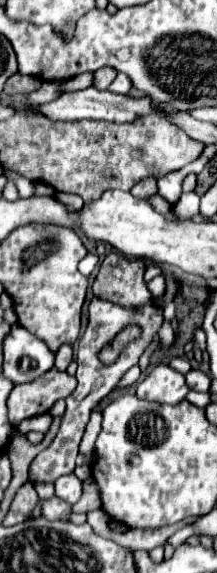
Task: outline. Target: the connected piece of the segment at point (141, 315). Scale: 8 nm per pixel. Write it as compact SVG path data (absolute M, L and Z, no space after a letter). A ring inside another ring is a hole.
M98 298L92 300L92 304L90 304L90 322L88 322L88 328L86 328L84 336L80 338L80 344L78 344L78 370L76 370L78 386L66 398L66 412L62 416L62 426L60 426L56 438L52 440L52 444L44 452L40 452L30 462L30 480L32 482L54 482L62 474L70 474L74 470L74 466L76 466L74 462L76 462L76 456L78 456L78 446L80 446L80 440L84 436L84 428L88 424L90 412L94 410L94 406L106 394L110 394L112 388L116 388L116 384L120 382L120 378L124 376L124 372L130 366L138 364L138 358L142 356L144 348L150 344L152 336L158 332L160 324L162 324L162 306L158 302L150 302L144 308L132 312L132 310L126 310L122 306L116 306L116 304L108 302L108 300L98 300ZM130 322L136 322L136 324L142 326L142 336L126 346L126 350L120 354L120 358L116 360L114 366L104 366L98 360L100 348L106 346Z

